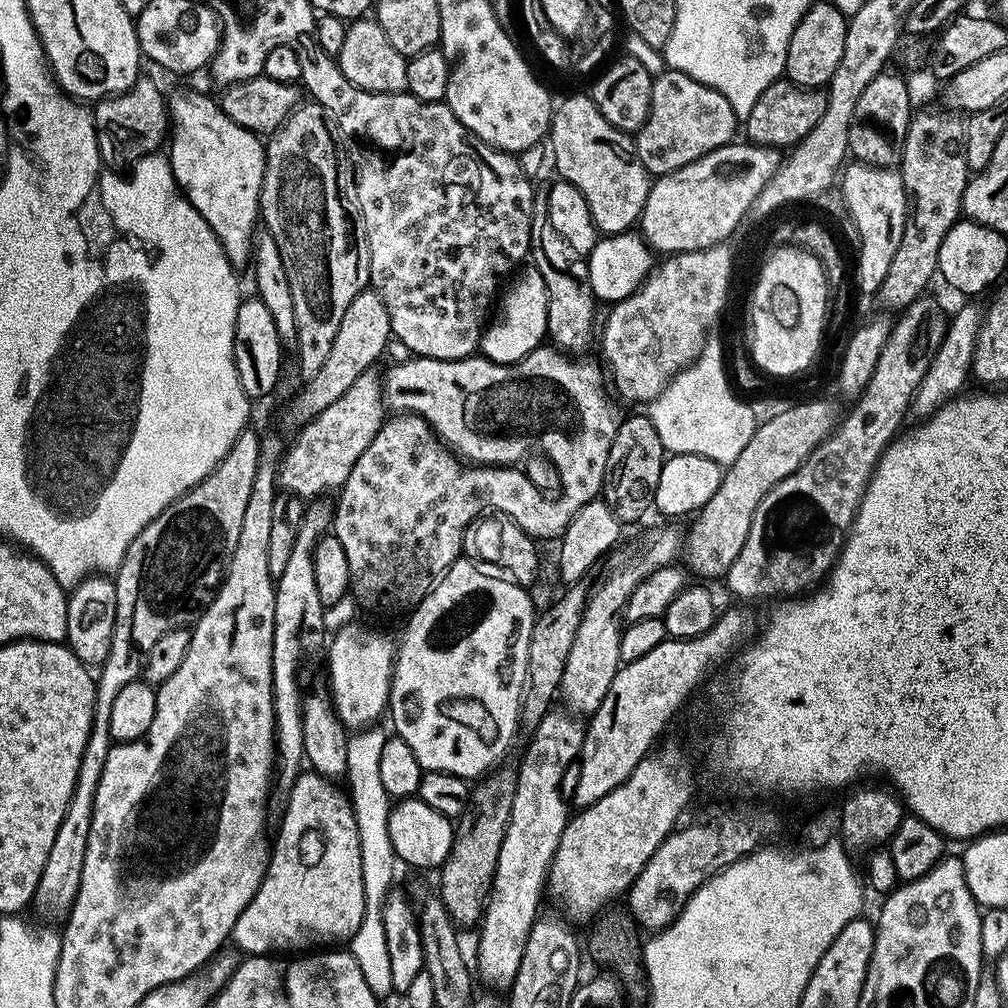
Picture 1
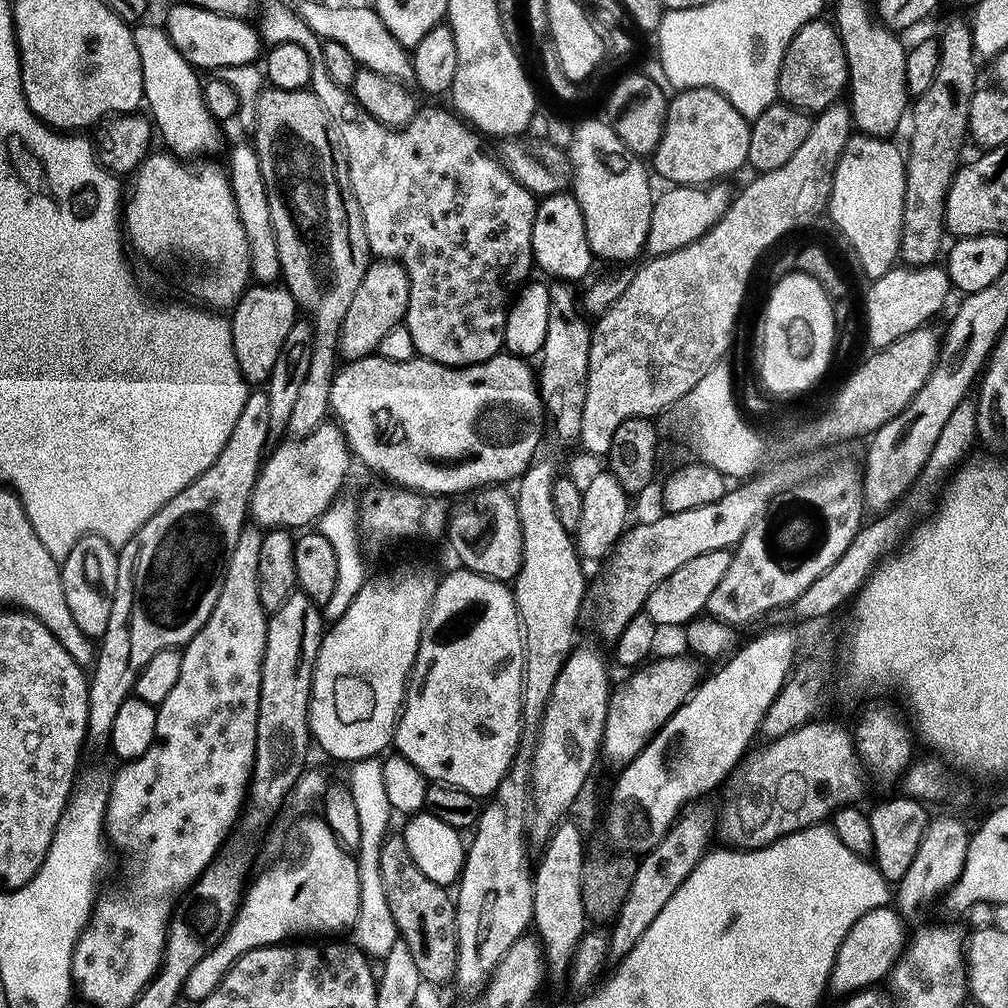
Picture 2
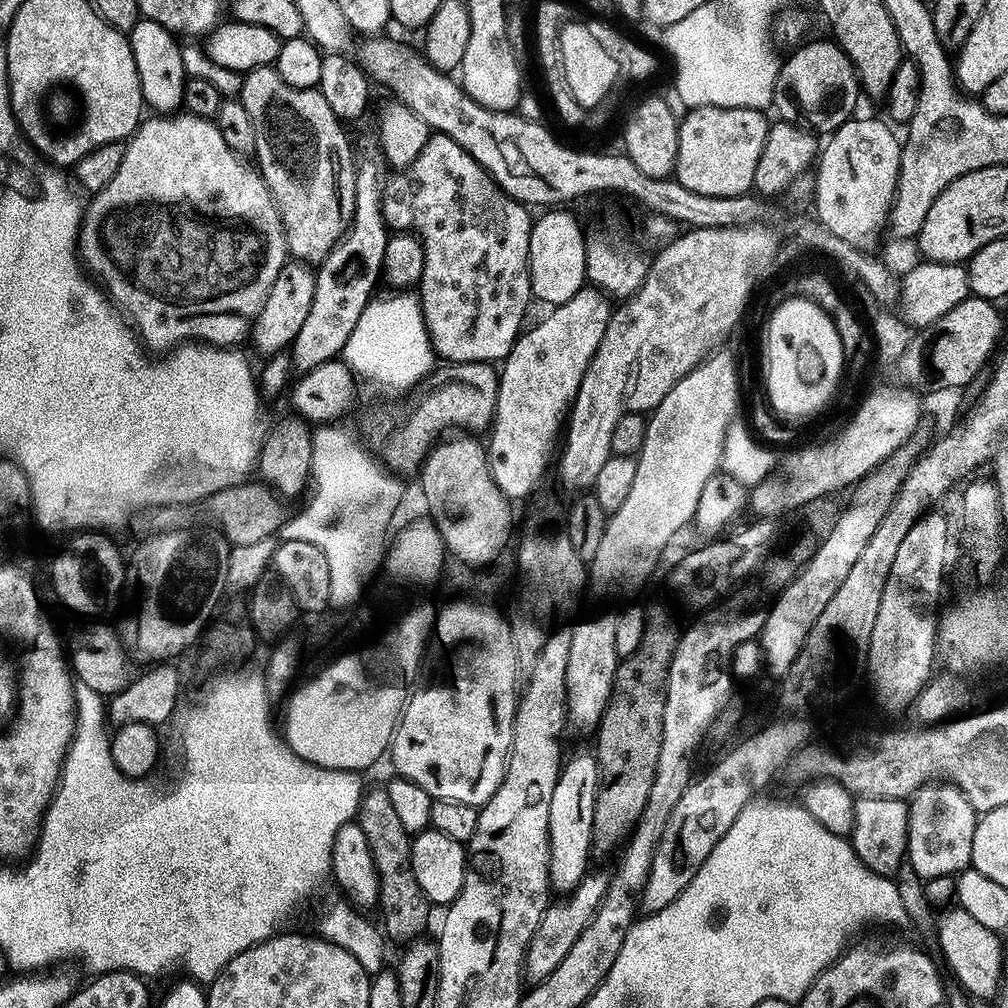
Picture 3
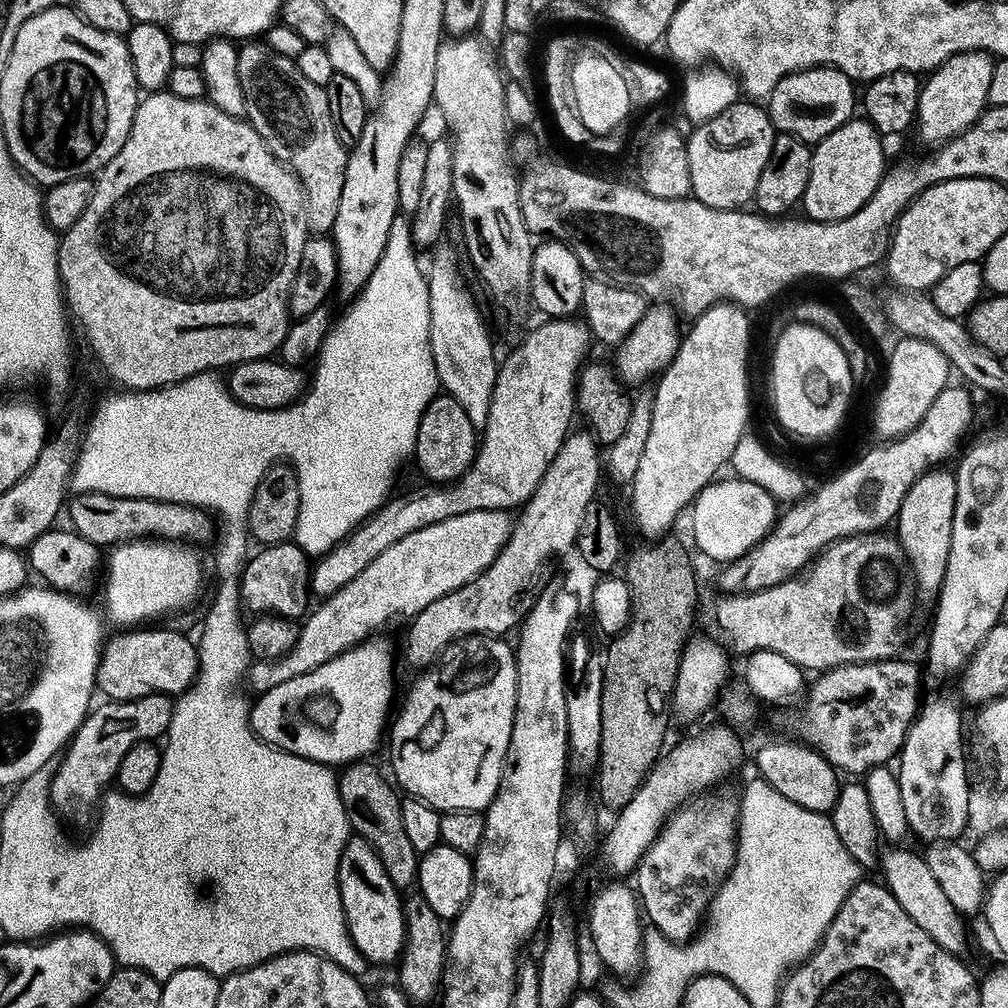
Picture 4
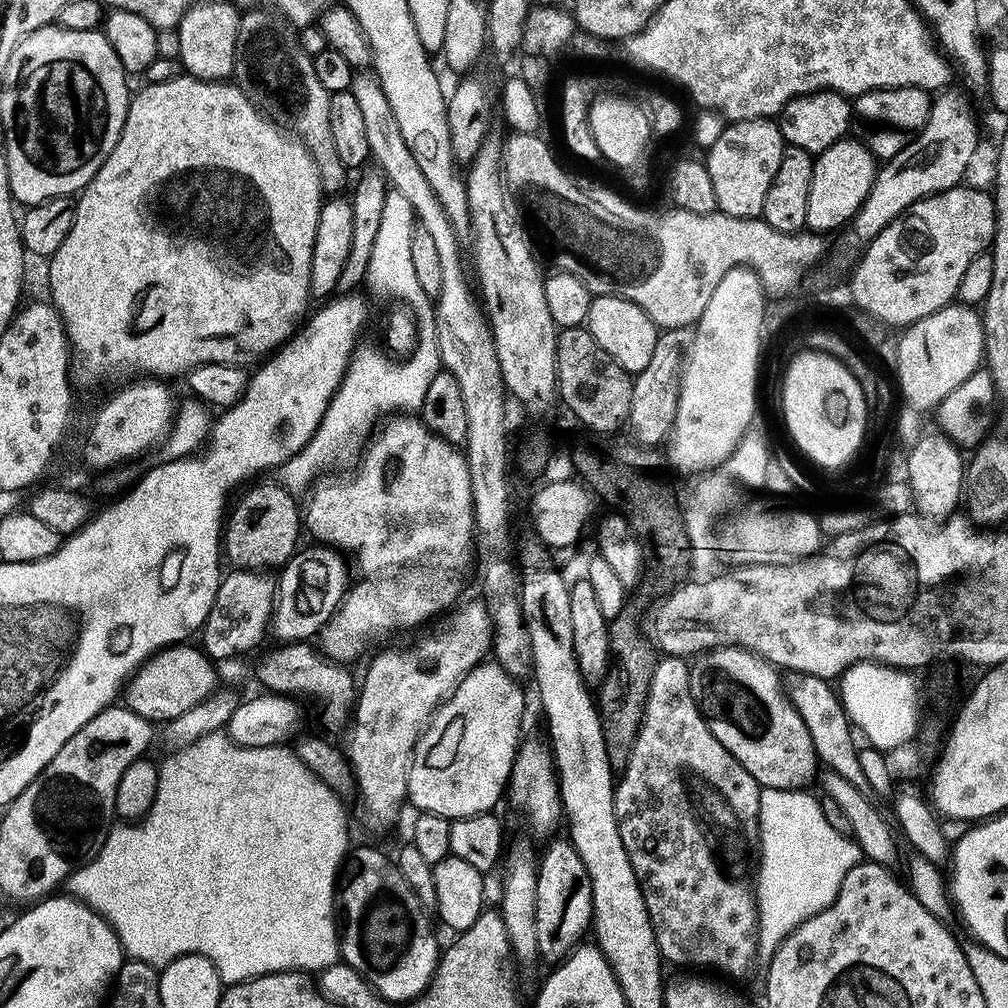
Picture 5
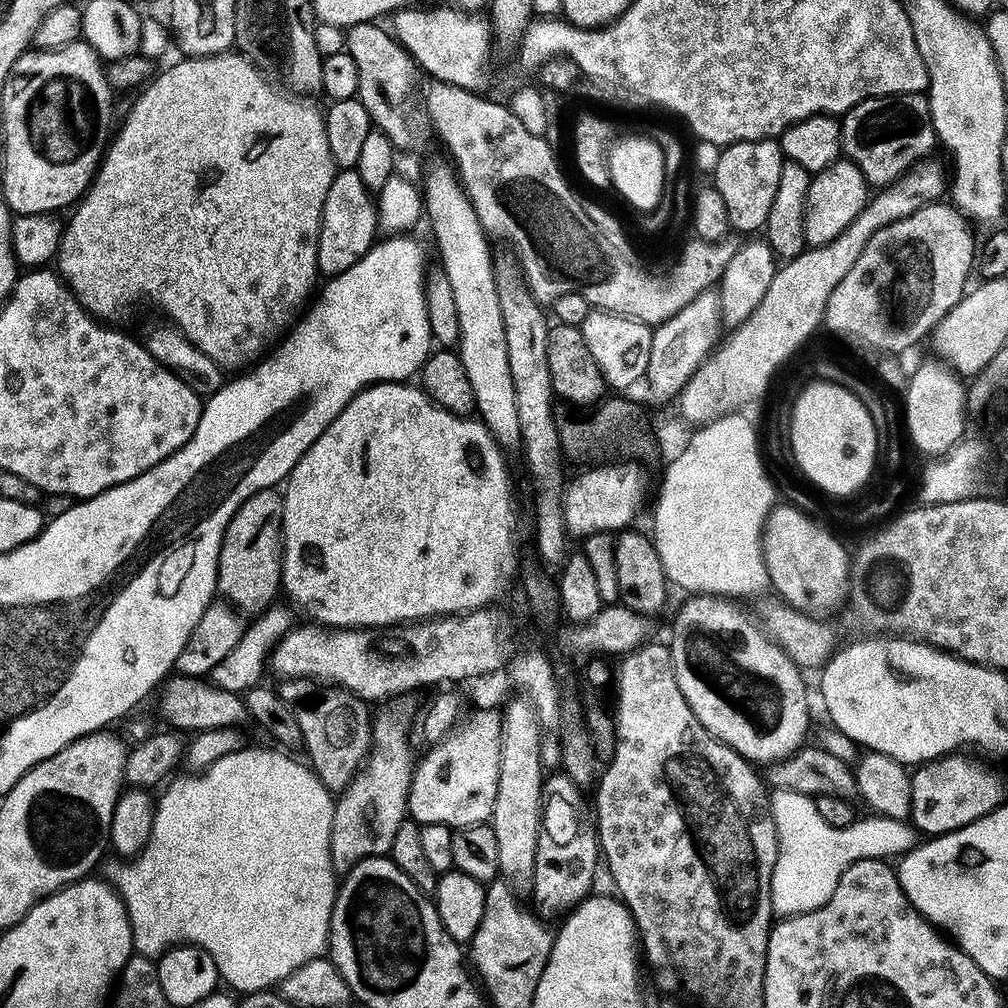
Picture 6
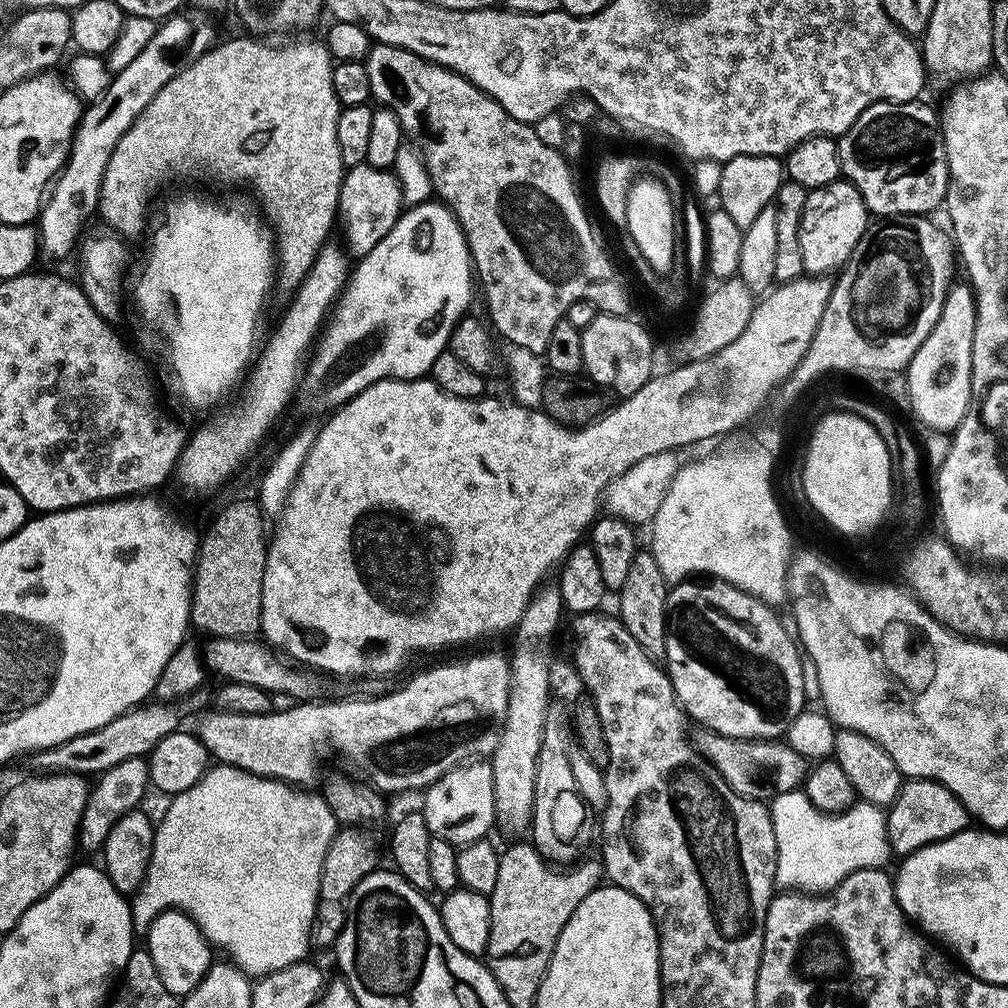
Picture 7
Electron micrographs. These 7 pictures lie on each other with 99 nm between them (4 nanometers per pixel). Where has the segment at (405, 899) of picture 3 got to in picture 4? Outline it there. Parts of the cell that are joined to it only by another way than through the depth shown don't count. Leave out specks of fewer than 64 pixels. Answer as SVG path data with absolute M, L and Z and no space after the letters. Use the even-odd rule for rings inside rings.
M357 760L339 771L339 796L347 812L349 827L355 835L370 842L371 848L379 855L387 876L398 890L407 889L410 882L417 881L419 853L411 845L402 821L401 797L396 794L393 783L382 776L381 772L368 760Z

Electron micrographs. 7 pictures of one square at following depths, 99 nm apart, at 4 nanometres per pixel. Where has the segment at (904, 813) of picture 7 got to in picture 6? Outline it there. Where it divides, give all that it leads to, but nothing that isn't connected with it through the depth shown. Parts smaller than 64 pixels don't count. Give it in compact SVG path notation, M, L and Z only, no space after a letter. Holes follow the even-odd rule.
M968 754L942 756L919 765L911 773L912 807L910 823L925 837L944 836L982 818L1005 803L1004 780L984 764L971 760Z

